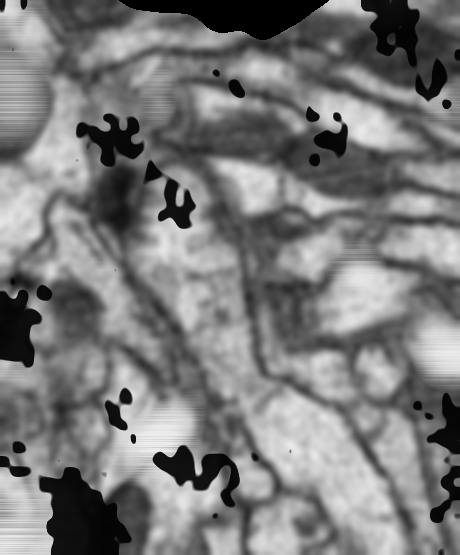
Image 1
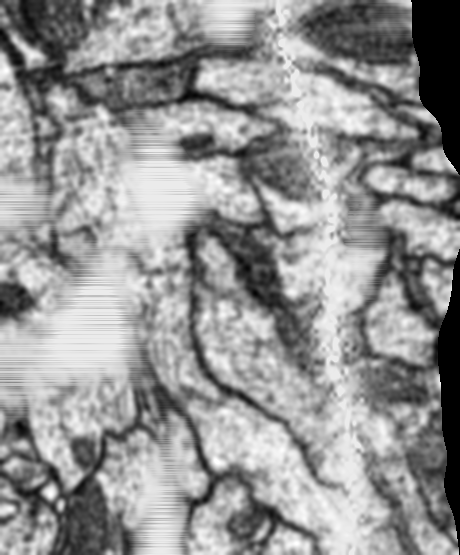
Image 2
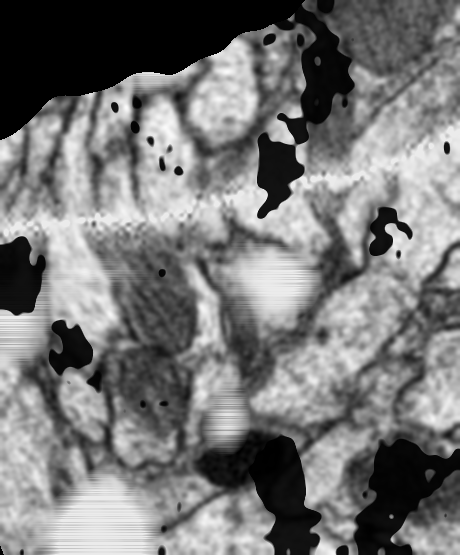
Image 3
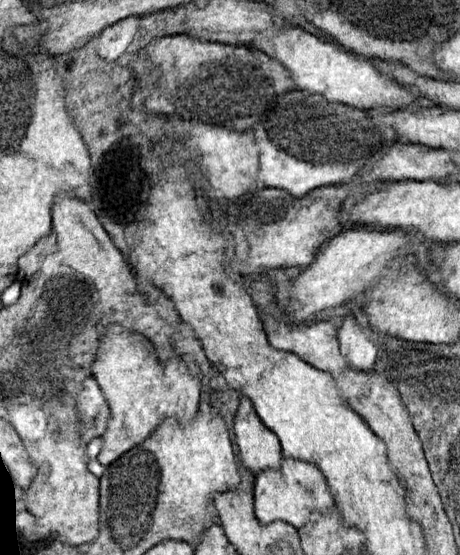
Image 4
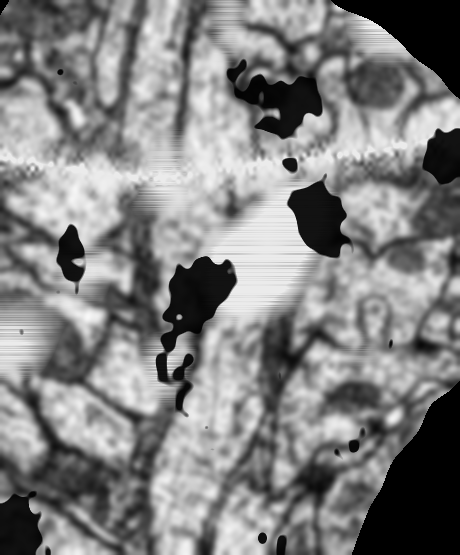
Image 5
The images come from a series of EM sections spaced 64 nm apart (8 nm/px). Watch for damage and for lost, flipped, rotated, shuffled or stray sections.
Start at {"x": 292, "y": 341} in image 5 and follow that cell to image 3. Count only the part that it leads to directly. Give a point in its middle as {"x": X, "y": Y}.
{"x": 456, "y": 379}

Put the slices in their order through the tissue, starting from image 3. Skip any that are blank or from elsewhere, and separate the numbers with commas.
3, 4, 1, 2, 5

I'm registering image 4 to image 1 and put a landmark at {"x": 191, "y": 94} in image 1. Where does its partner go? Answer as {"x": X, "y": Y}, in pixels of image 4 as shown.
{"x": 172, "y": 51}

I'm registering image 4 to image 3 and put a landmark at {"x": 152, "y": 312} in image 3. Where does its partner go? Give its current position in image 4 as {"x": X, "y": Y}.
{"x": 308, "y": 117}

